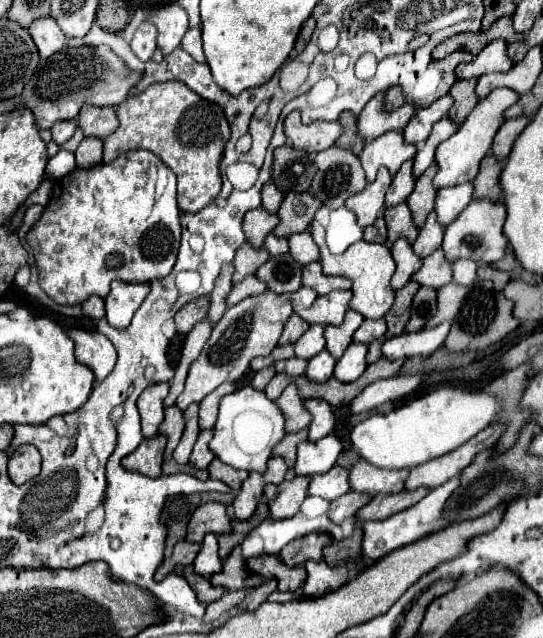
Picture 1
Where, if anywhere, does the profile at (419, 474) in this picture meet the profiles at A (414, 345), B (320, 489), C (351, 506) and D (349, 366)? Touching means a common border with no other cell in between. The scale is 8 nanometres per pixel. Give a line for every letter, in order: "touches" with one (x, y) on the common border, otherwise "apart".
A: apart
B: apart
C: apart
D: apart

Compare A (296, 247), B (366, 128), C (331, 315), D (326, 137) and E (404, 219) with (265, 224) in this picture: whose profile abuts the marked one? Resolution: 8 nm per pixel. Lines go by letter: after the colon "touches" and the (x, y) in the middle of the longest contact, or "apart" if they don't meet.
A: apart
B: apart
C: apart
D: apart
E: apart

